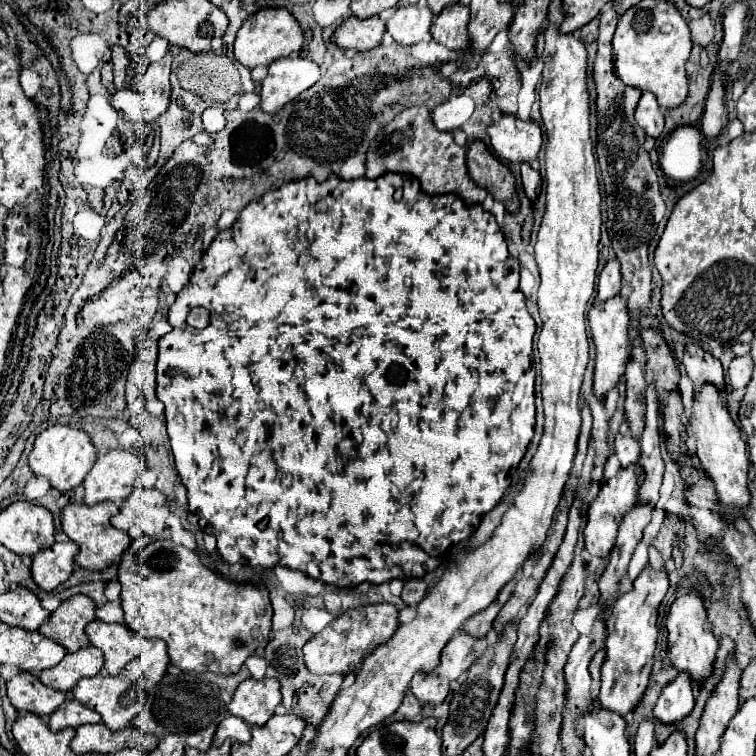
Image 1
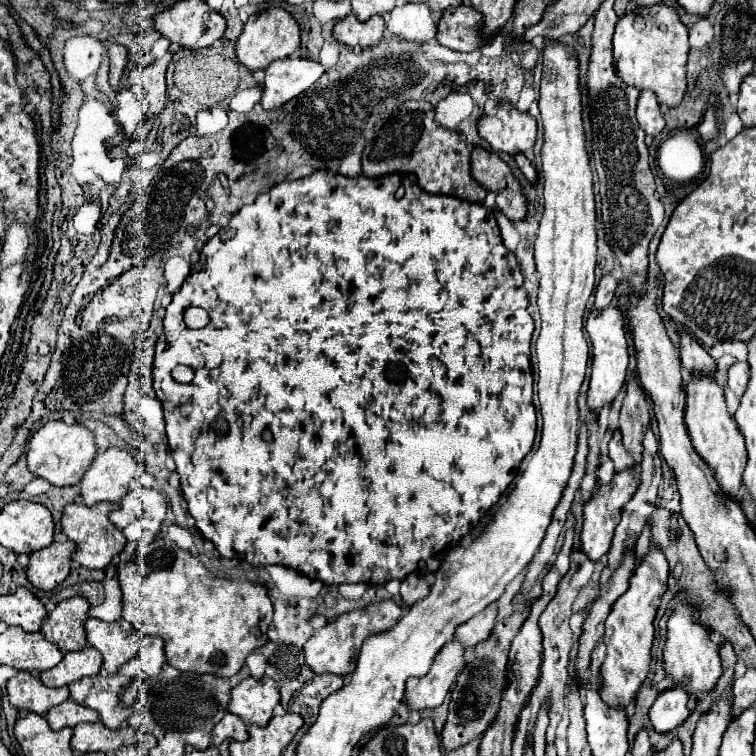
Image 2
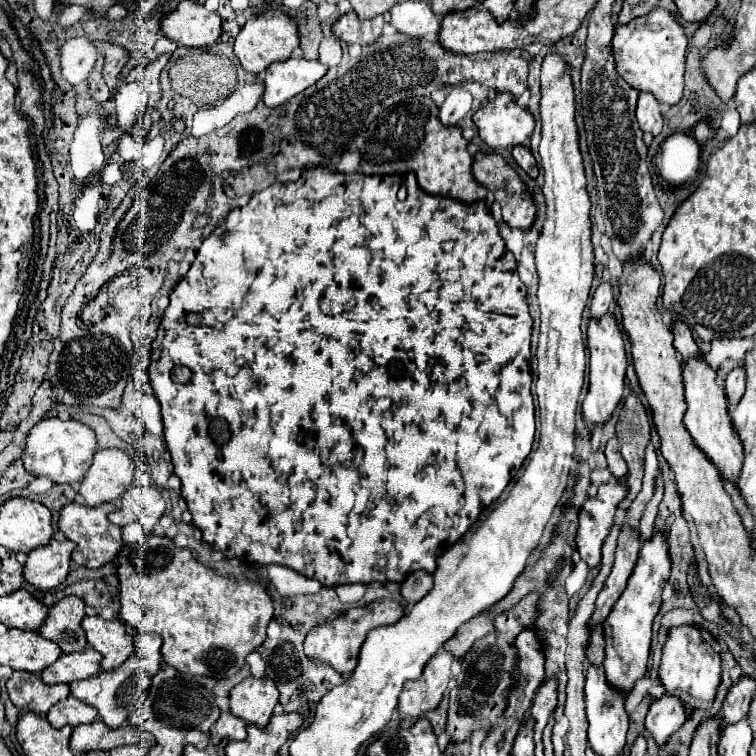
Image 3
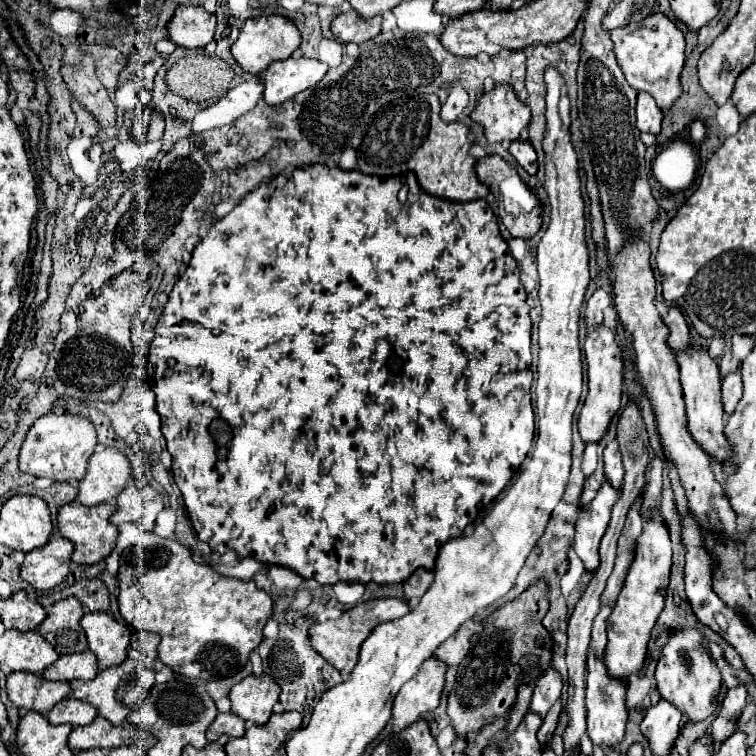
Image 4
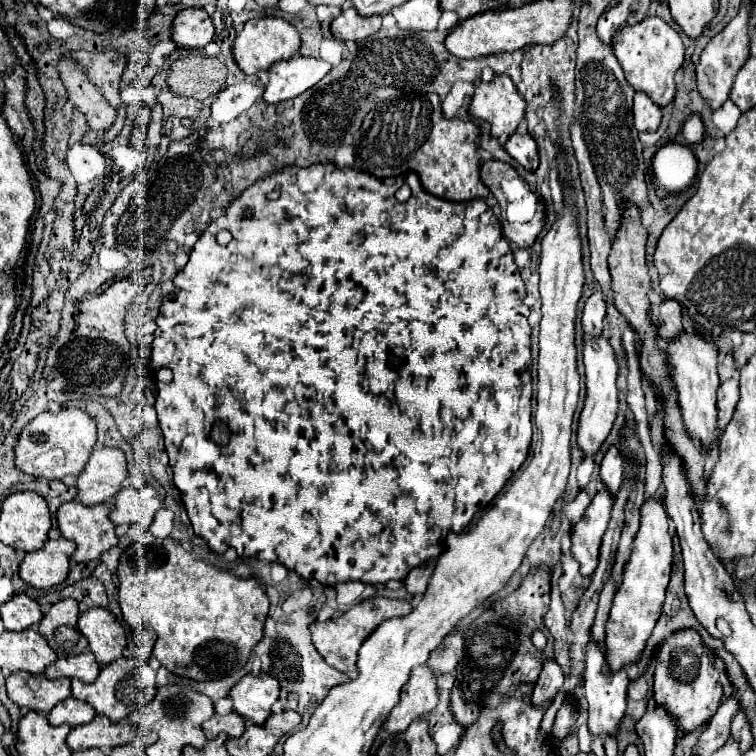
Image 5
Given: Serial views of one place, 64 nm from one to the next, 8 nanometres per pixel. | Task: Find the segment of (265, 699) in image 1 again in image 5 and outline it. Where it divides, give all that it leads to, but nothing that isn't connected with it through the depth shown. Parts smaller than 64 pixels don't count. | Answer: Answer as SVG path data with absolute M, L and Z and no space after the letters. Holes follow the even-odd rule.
M266 672L258 676L246 674L232 690L234 712L238 712L250 724L262 724L270 716L270 706L278 700L278 680Z

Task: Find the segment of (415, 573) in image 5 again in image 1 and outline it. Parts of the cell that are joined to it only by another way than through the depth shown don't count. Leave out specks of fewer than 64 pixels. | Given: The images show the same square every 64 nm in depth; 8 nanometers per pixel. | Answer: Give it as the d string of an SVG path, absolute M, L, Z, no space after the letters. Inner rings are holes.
M410 578L410 580L404 582L402 600L408 606L416 606L424 596L426 596L426 582L422 578Z

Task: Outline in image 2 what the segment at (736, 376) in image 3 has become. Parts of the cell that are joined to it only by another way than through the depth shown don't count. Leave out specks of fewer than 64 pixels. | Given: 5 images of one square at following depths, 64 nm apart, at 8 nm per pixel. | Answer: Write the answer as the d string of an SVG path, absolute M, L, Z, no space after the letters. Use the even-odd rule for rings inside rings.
M736 362L728 370L728 388L740 398L744 394L746 384L748 384L748 364L746 362Z

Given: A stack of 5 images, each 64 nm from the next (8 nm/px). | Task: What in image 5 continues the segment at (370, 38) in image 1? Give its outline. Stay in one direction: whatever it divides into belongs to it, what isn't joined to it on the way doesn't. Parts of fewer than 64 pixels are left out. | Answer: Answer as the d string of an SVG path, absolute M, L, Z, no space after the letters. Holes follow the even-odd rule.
M354 8L342 10L342 14L330 26L330 30L336 38L354 40L354 42L372 36L378 28L380 28L380 16L364 18Z

